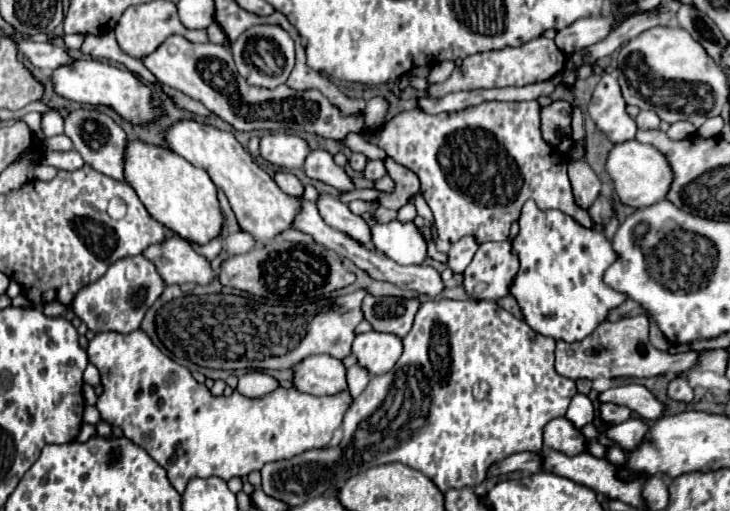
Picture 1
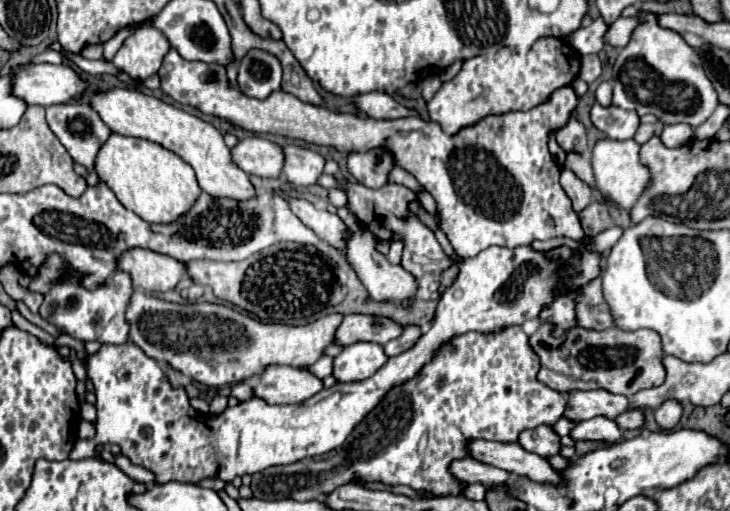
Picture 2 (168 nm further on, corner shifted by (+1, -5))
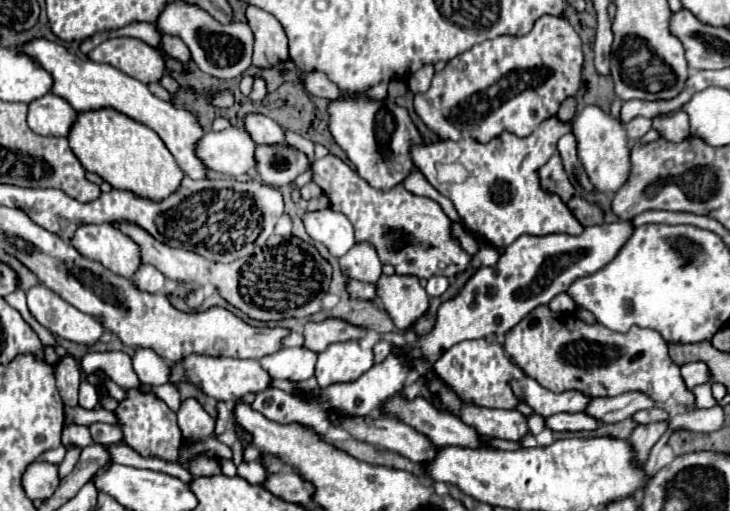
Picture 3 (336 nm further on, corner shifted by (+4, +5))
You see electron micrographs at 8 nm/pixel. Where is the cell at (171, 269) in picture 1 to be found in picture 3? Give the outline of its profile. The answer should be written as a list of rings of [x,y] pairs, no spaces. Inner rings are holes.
[[[83,224],[69,238],[69,244],[85,258],[99,262],[117,276],[129,278],[141,266],[139,248],[117,228],[107,224]]]

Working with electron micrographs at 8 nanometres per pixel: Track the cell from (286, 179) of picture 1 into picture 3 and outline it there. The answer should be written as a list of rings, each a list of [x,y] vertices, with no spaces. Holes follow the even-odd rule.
[[[331,208],[303,214],[303,222],[305,222],[307,234],[315,242],[321,242],[335,258],[341,258],[343,254],[347,254],[355,244],[351,222],[347,220],[347,216],[333,212]]]

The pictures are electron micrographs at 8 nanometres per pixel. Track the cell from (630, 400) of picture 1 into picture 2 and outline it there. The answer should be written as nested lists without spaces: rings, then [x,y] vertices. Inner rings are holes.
[[[598,388],[588,392],[570,392],[564,416],[576,422],[588,420],[592,416],[606,416],[614,420],[616,416],[628,410],[630,410],[630,402],[626,396],[618,396]]]

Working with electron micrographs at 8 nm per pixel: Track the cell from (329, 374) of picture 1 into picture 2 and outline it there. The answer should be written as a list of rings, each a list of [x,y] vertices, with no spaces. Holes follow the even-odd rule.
[[[268,366],[254,382],[254,396],[270,404],[298,404],[324,388],[324,382],[306,368]]]

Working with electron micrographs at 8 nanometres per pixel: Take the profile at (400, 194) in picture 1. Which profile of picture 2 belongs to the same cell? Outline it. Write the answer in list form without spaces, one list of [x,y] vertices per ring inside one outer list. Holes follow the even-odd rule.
[[[422,188],[422,190],[416,192],[416,196],[418,196],[420,204],[422,204],[422,206],[424,206],[424,208],[426,208],[434,218],[436,218],[436,202],[434,202],[434,198],[430,196],[430,192],[426,192],[426,190]]]

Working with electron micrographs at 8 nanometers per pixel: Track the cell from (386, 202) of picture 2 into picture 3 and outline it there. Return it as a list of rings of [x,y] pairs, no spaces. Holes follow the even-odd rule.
[[[327,154],[325,158],[315,160],[311,164],[311,172],[313,172],[313,182],[317,182],[323,190],[323,194],[329,198],[329,208],[345,214],[351,220],[351,224],[355,228],[357,244],[361,244],[361,242],[373,244],[383,266],[391,264],[395,268],[395,272],[401,276],[415,276],[415,278],[425,278],[425,280],[429,280],[431,276],[445,276],[445,278],[453,280],[457,274],[461,274],[469,268],[471,256],[459,246],[457,238],[453,238],[451,220],[447,218],[447,214],[441,210],[441,206],[435,200],[413,196],[401,184],[387,192],[371,188],[357,174],[357,170],[353,170],[349,164],[345,164],[341,158],[337,158],[333,154]]]

